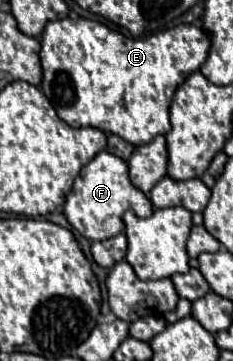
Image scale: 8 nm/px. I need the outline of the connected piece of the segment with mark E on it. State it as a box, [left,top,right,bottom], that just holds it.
[39,17,211,147]

